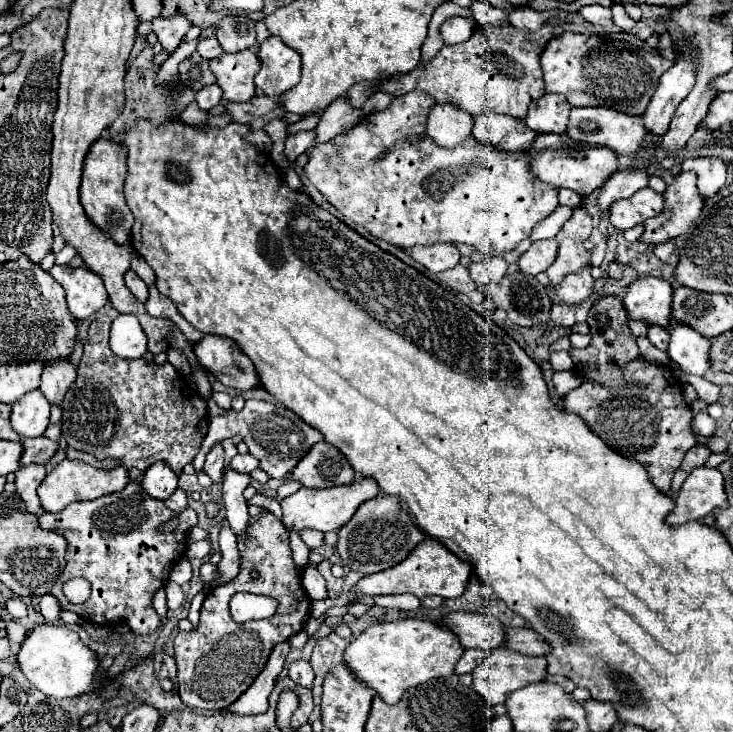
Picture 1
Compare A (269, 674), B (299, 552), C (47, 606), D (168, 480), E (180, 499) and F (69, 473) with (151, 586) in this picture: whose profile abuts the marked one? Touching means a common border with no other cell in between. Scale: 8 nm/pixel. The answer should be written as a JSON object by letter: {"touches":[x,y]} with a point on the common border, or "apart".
{"A":"apart","B":"apart","C":{"touches":[57,600]},"D":{"touches":[148,494]},"E":{"touches":[172,510]},"F":{"touches":[89,500]}}

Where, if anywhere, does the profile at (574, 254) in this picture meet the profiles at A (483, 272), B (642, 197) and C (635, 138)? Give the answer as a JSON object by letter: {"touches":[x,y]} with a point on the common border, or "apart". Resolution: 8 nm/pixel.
{"A":"apart","B":"apart","C":"apart"}

